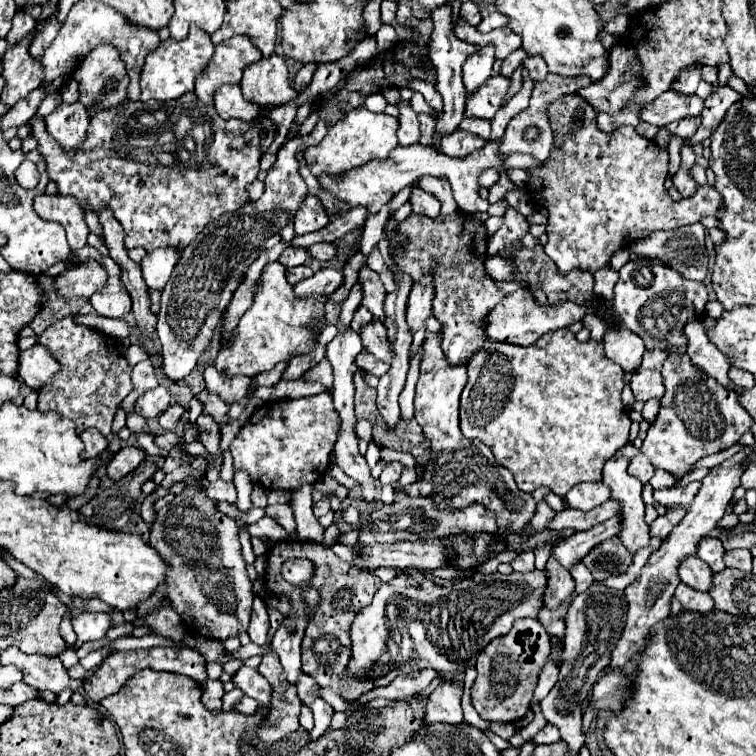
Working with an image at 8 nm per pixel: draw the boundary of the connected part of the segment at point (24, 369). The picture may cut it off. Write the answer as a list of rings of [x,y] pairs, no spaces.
[[[35,344],[29,350],[23,350],[19,354],[19,368],[15,376],[19,376],[29,388],[37,390],[47,380],[51,380],[59,372],[59,362],[53,360],[53,356],[43,348],[41,344]]]

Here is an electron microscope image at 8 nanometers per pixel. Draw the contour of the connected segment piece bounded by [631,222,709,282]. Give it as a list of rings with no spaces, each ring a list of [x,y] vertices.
[[[697,222],[669,232],[653,232],[651,236],[637,240],[631,250],[641,256],[659,258],[671,268],[679,270],[685,278],[703,282],[707,276],[705,254],[705,228]]]

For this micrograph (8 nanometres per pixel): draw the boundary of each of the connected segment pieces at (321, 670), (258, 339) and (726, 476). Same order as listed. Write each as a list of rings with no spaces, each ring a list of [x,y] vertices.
[[[283,540],[283,542],[275,542],[267,554],[267,568],[265,568],[265,590],[271,596],[287,596],[291,600],[291,612],[301,612],[301,588],[289,584],[283,576],[281,576],[281,566],[287,560],[293,558],[305,558],[309,562],[313,562],[315,574],[309,580],[311,586],[315,586],[321,592],[321,600],[317,606],[317,612],[313,616],[313,620],[309,622],[307,630],[305,630],[305,638],[301,644],[301,670],[311,674],[315,678],[316,683],[321,687],[331,688],[334,692],[338,692],[341,687],[341,675],[332,675],[333,662],[337,662],[337,650],[341,648],[351,648],[349,642],[349,628],[351,622],[355,618],[355,614],[367,606],[373,598],[373,594],[377,592],[379,584],[377,584],[377,576],[365,570],[355,570],[353,566],[349,566],[347,562],[343,562],[341,558],[337,558],[333,554],[331,548],[323,546],[323,544],[315,544],[315,542],[301,542],[301,540]]]
[[[279,262],[267,264],[253,292],[251,308],[241,316],[233,336],[221,344],[215,368],[219,372],[225,372],[227,376],[243,374],[251,378],[255,374],[271,370],[281,360],[289,360],[295,354],[311,352],[313,342],[319,334],[313,334],[307,326],[313,320],[325,318],[323,304],[323,296],[311,296],[307,300],[291,298],[291,284],[287,284],[285,280],[285,268]]]
[[[747,446],[747,448],[739,450],[735,456],[731,456],[729,460],[725,460],[723,464],[709,470],[709,474],[701,480],[701,488],[699,488],[697,496],[693,498],[693,502],[689,504],[685,518],[679,522],[677,528],[673,528],[673,532],[667,536],[667,540],[661,544],[661,548],[655,550],[649,556],[647,564],[643,566],[641,576],[625,588],[625,596],[627,596],[627,602],[629,602],[629,612],[627,612],[627,624],[625,624],[623,636],[621,636],[617,648],[613,650],[613,656],[611,656],[611,666],[613,668],[619,668],[619,666],[627,664],[645,646],[643,642],[649,634],[649,628],[655,622],[665,620],[665,616],[669,612],[669,606],[671,606],[671,596],[673,596],[677,584],[681,582],[679,574],[677,574],[679,562],[685,556],[695,554],[697,552],[697,542],[705,534],[709,534],[717,526],[717,522],[725,516],[725,508],[727,508],[729,500],[733,498],[733,490],[739,486],[739,478],[745,472],[745,468],[749,466],[749,454],[751,452],[753,452],[753,446]]]

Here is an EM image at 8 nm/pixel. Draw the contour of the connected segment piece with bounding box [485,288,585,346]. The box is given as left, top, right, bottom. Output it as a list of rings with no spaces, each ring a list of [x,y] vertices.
[[[527,288],[507,294],[485,318],[485,334],[489,340],[501,340],[517,346],[531,346],[537,338],[547,332],[567,328],[573,322],[579,322],[585,316],[585,306],[573,302],[559,302],[555,306],[541,306],[533,300],[533,294]]]

